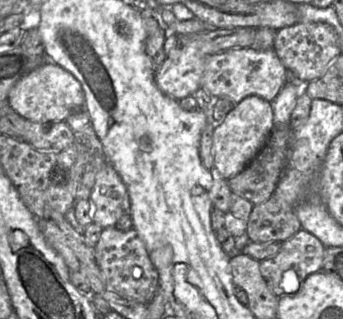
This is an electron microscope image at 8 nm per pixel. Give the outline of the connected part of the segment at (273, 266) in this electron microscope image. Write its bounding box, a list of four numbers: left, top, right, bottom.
[260,229,325,298]

